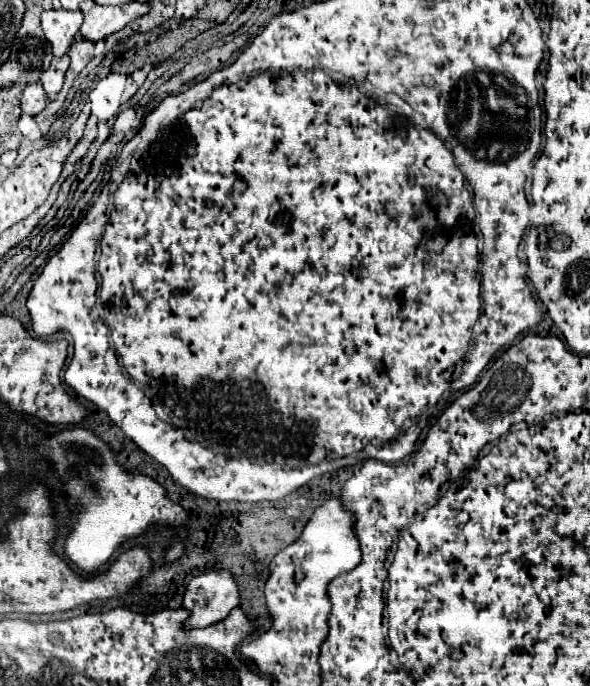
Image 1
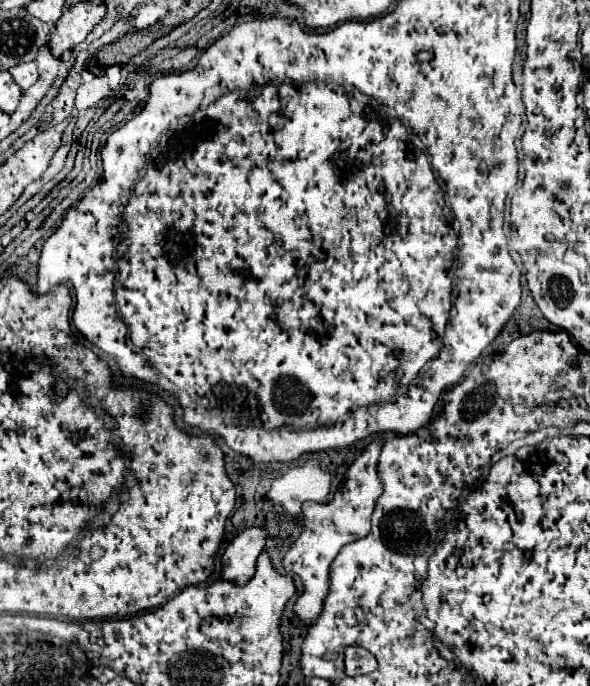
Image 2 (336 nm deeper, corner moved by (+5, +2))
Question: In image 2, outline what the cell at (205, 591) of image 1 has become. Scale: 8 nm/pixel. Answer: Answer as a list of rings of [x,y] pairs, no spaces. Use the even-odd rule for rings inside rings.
[[[250,526],[242,530],[222,554],[222,580],[238,584],[248,582],[256,572],[256,560],[266,544],[268,530],[262,526]]]

